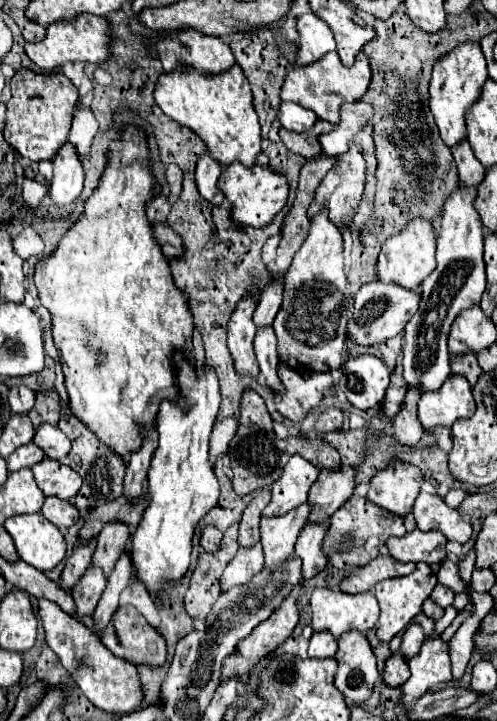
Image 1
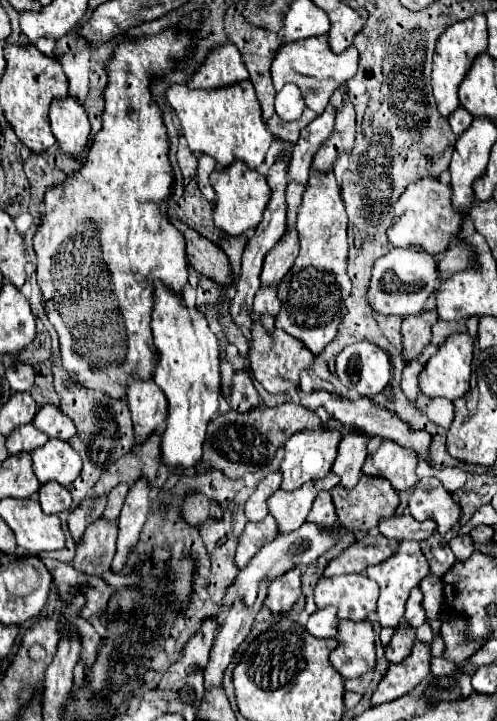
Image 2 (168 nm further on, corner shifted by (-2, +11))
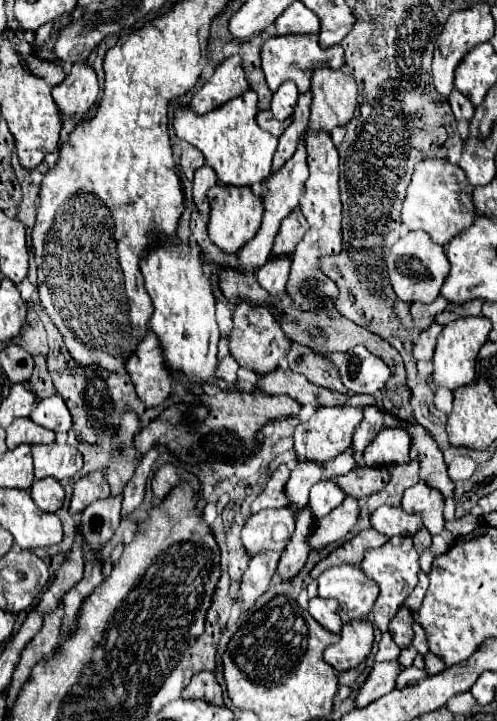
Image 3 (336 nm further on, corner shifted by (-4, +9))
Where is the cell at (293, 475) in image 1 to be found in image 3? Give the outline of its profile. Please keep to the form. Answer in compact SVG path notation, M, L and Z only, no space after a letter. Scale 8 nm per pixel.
M320 407L308 421L300 423L294 431L294 449L298 461L328 461L342 453L350 443L352 435L362 421L362 407Z

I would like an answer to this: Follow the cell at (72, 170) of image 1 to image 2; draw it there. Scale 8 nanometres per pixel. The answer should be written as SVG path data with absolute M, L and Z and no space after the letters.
M66 97L64 101L52 101L50 123L58 147L64 153L68 153L74 159L86 153L90 121L86 117L84 107L78 101L74 101L72 97Z

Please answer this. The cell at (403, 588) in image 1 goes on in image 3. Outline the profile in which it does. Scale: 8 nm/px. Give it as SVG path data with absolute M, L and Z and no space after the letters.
M400 535L400 537L392 537L388 539L386 545L378 547L378 549L370 549L366 551L362 563L360 563L362 571L374 579L380 587L380 595L374 603L374 623L376 627L384 633L388 631L388 623L390 619L396 615L396 611L400 609L400 605L406 601L406 597L410 595L410 591L416 587L418 583L418 571L420 571L420 565L418 565L418 551L414 549L414 543L412 543L412 537L406 537L406 535Z

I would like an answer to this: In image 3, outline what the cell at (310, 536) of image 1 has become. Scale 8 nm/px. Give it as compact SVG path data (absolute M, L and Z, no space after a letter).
M322 479L322 483L316 483L310 489L310 507L316 519L328 515L332 509L336 509L346 495L342 495L340 487L334 481Z

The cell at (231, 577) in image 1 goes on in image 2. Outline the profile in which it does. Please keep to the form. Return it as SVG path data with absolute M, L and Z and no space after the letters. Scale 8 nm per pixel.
M270 515L258 523L246 523L246 529L236 549L236 567L244 569L244 565L248 565L248 561L258 553L258 549L262 549L268 541L274 541L276 535L276 521Z

